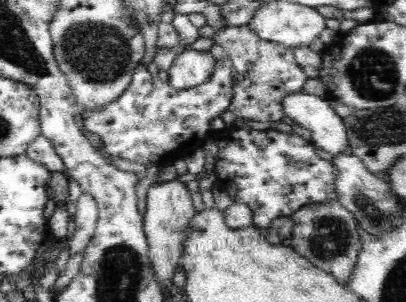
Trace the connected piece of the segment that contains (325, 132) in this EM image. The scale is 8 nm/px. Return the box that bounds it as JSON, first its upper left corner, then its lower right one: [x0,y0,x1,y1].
[281,93,348,152]

